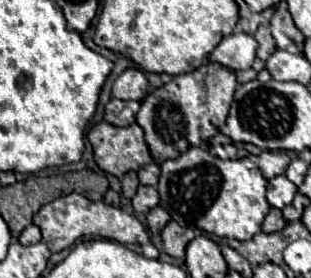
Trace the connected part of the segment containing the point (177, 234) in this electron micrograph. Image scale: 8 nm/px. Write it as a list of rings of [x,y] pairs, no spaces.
[[[171,221],[163,233],[163,251],[175,259],[185,257],[185,247],[189,245],[189,241],[195,239],[195,231],[191,227],[181,227],[179,223]]]

